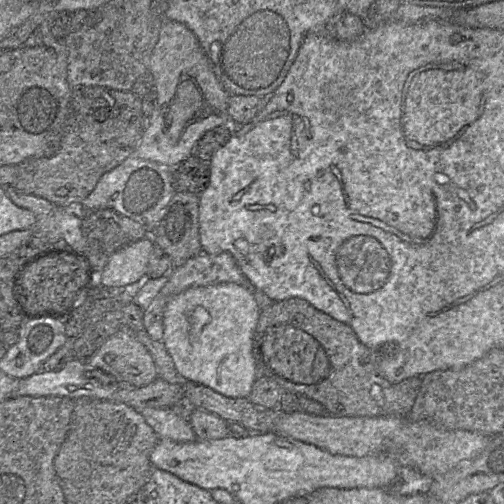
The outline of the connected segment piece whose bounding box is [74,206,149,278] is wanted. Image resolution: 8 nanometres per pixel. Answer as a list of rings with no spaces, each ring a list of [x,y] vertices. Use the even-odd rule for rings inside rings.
[[[81,206],[81,231],[84,238],[84,250],[74,249],[83,260],[87,270],[94,278],[99,275],[110,257],[125,245],[139,241],[149,234],[138,222],[120,215],[111,209],[85,209]]]

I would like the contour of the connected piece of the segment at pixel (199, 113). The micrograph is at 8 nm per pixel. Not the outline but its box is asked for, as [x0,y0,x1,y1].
[135,20,231,169]

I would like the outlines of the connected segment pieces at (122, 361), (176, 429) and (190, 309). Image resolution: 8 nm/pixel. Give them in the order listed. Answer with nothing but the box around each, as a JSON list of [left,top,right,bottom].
[[84,328,157,388],[135,408,196,443],[161,283,260,399]]

